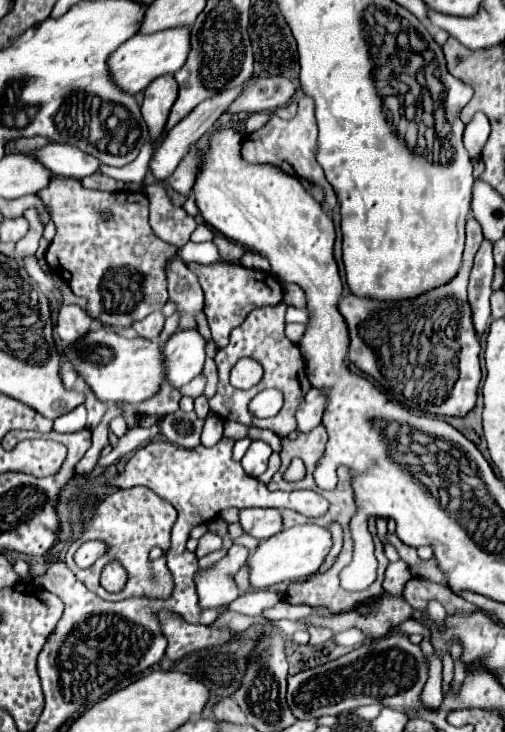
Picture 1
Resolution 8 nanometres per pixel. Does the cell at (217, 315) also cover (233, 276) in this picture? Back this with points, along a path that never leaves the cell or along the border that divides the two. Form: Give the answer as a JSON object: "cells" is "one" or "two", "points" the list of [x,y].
{"cells":"one","points":[[224,299],[231,284]]}

